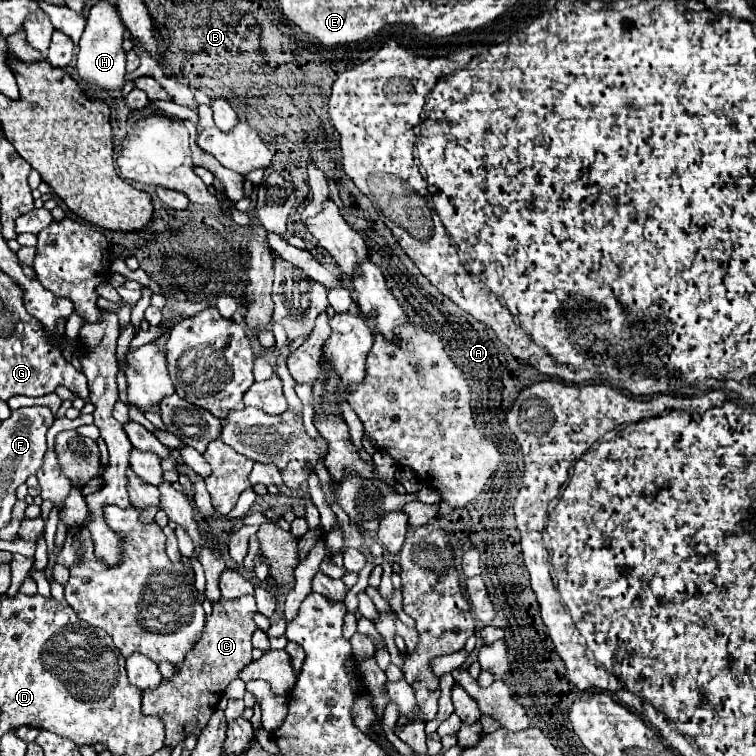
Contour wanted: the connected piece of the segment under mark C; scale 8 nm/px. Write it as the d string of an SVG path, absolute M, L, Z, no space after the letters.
M254 596L236 600L218 600L212 614L206 616L204 630L188 656L174 666L174 676L162 680L156 690L146 690L142 696L142 712L158 716L166 728L166 746L176 746L190 734L200 734L216 710L226 686L238 678L240 668L252 662L252 634L256 632L254 614L258 612Z

